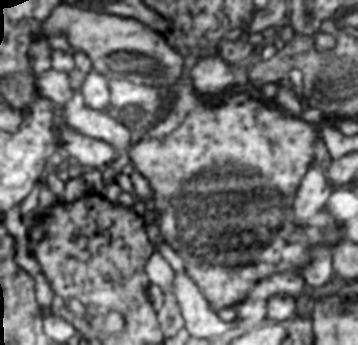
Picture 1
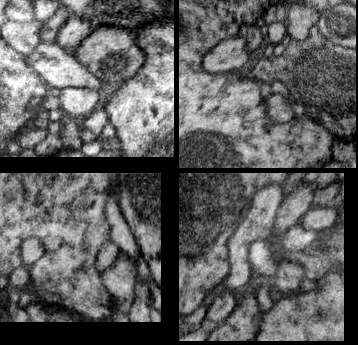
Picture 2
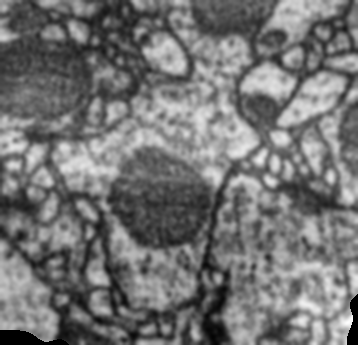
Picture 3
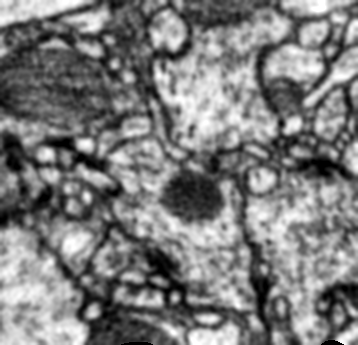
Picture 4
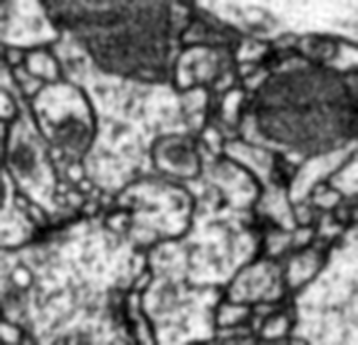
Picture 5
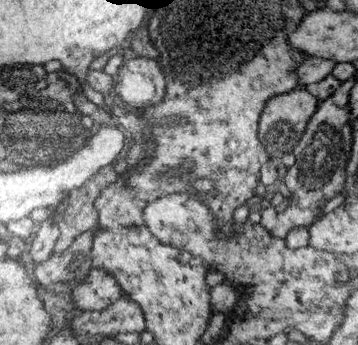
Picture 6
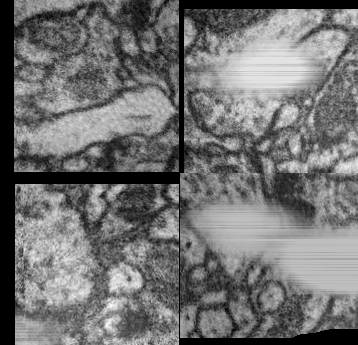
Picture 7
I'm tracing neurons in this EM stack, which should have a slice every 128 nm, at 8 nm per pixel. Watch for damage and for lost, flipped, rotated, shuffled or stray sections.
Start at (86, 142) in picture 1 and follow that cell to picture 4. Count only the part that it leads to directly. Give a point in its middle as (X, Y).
(293, 126)

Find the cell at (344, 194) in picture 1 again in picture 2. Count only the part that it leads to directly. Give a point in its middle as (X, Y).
(320, 219)

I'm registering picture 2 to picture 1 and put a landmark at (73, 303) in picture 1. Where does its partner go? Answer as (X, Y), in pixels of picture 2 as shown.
(12, 248)

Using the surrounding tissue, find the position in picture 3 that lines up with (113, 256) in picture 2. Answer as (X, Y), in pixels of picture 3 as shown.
(221, 280)

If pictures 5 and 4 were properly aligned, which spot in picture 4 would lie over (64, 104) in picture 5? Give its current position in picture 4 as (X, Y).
(301, 62)

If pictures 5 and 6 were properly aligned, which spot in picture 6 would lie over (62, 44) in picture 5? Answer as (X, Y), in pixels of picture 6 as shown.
(278, 55)

